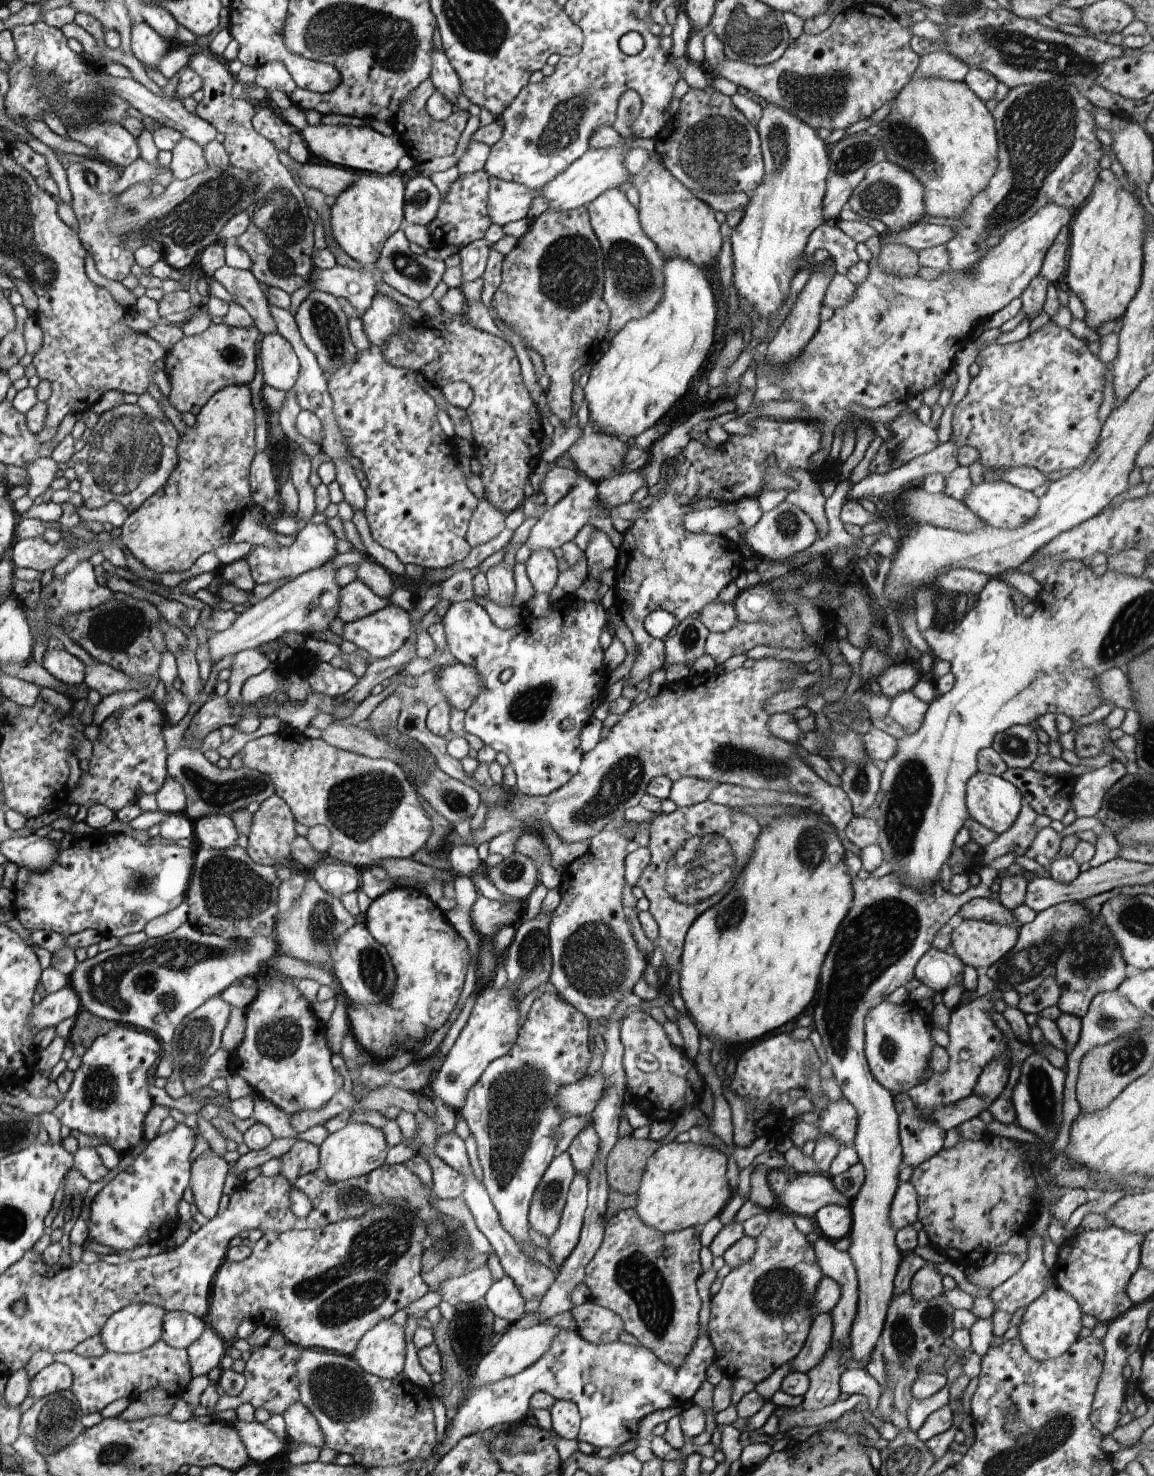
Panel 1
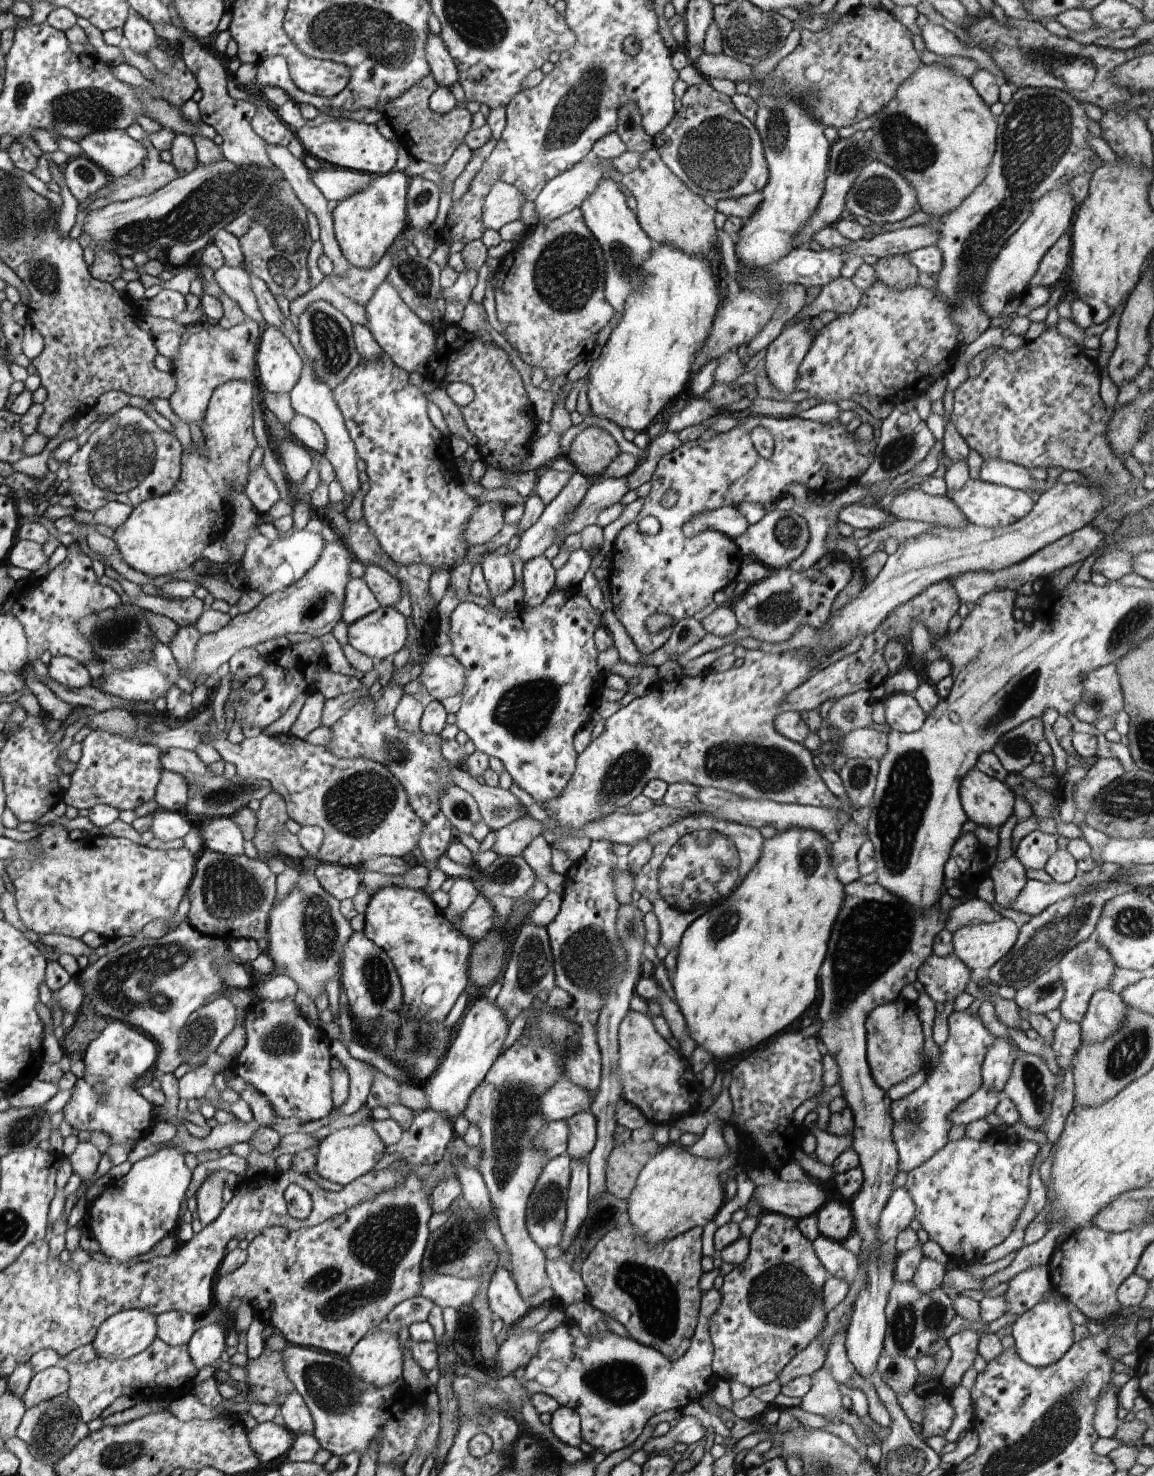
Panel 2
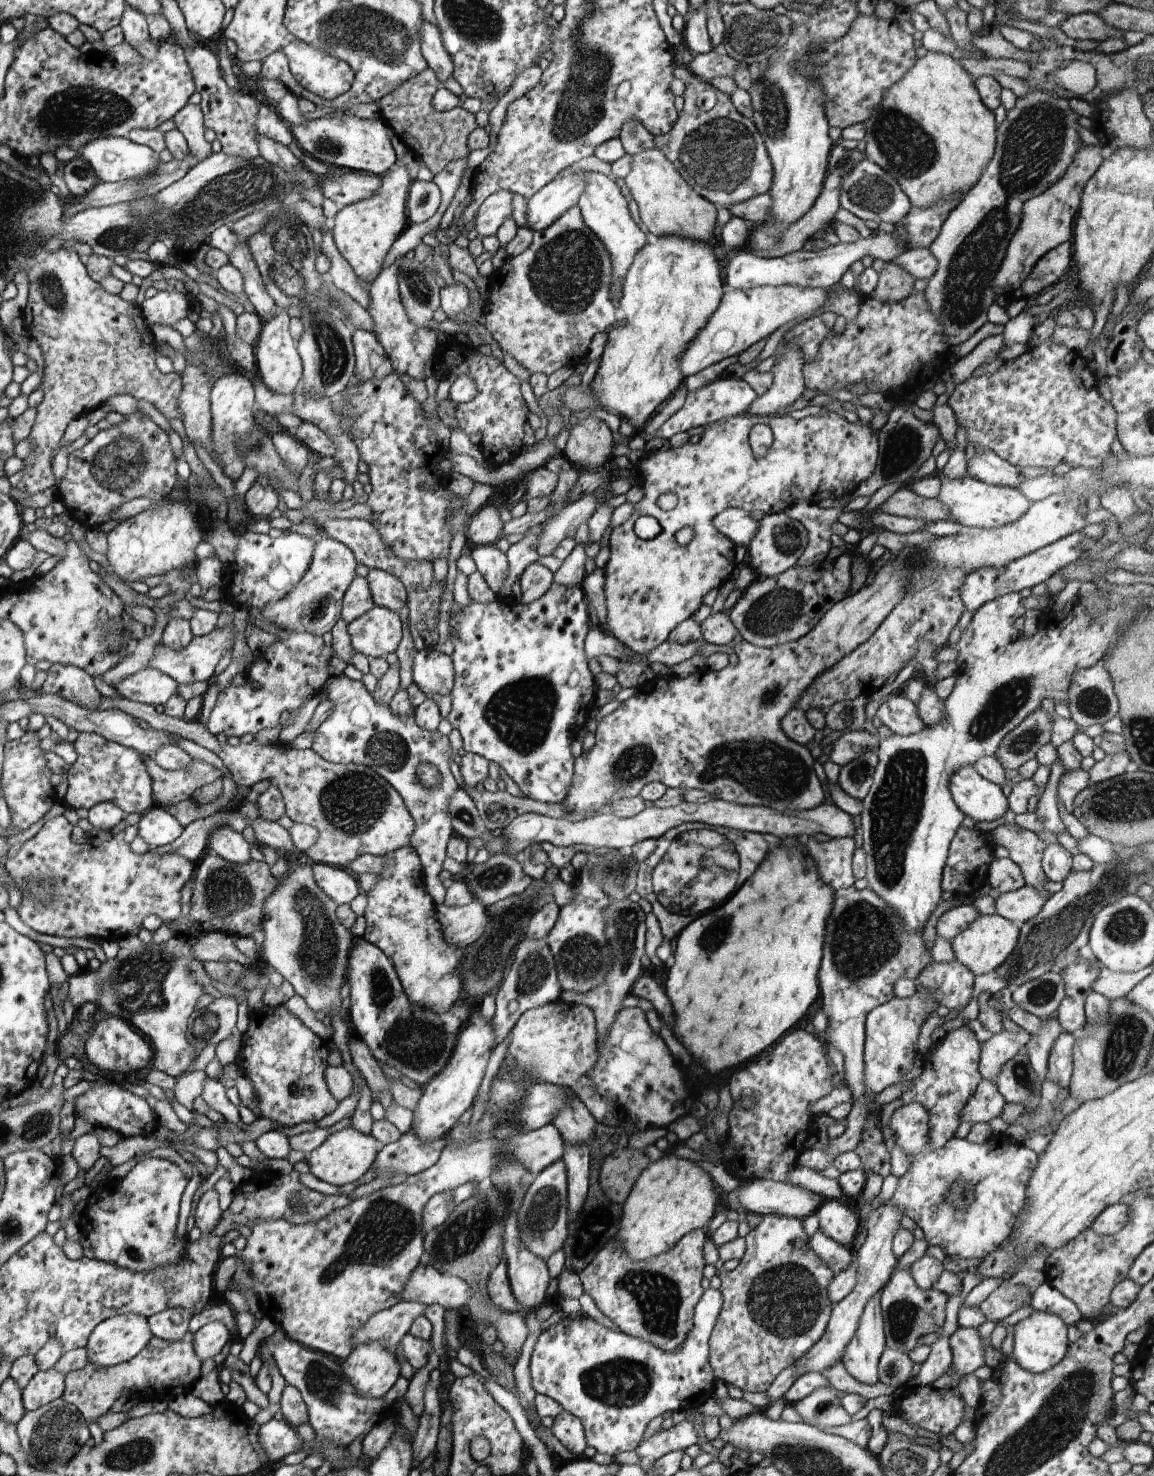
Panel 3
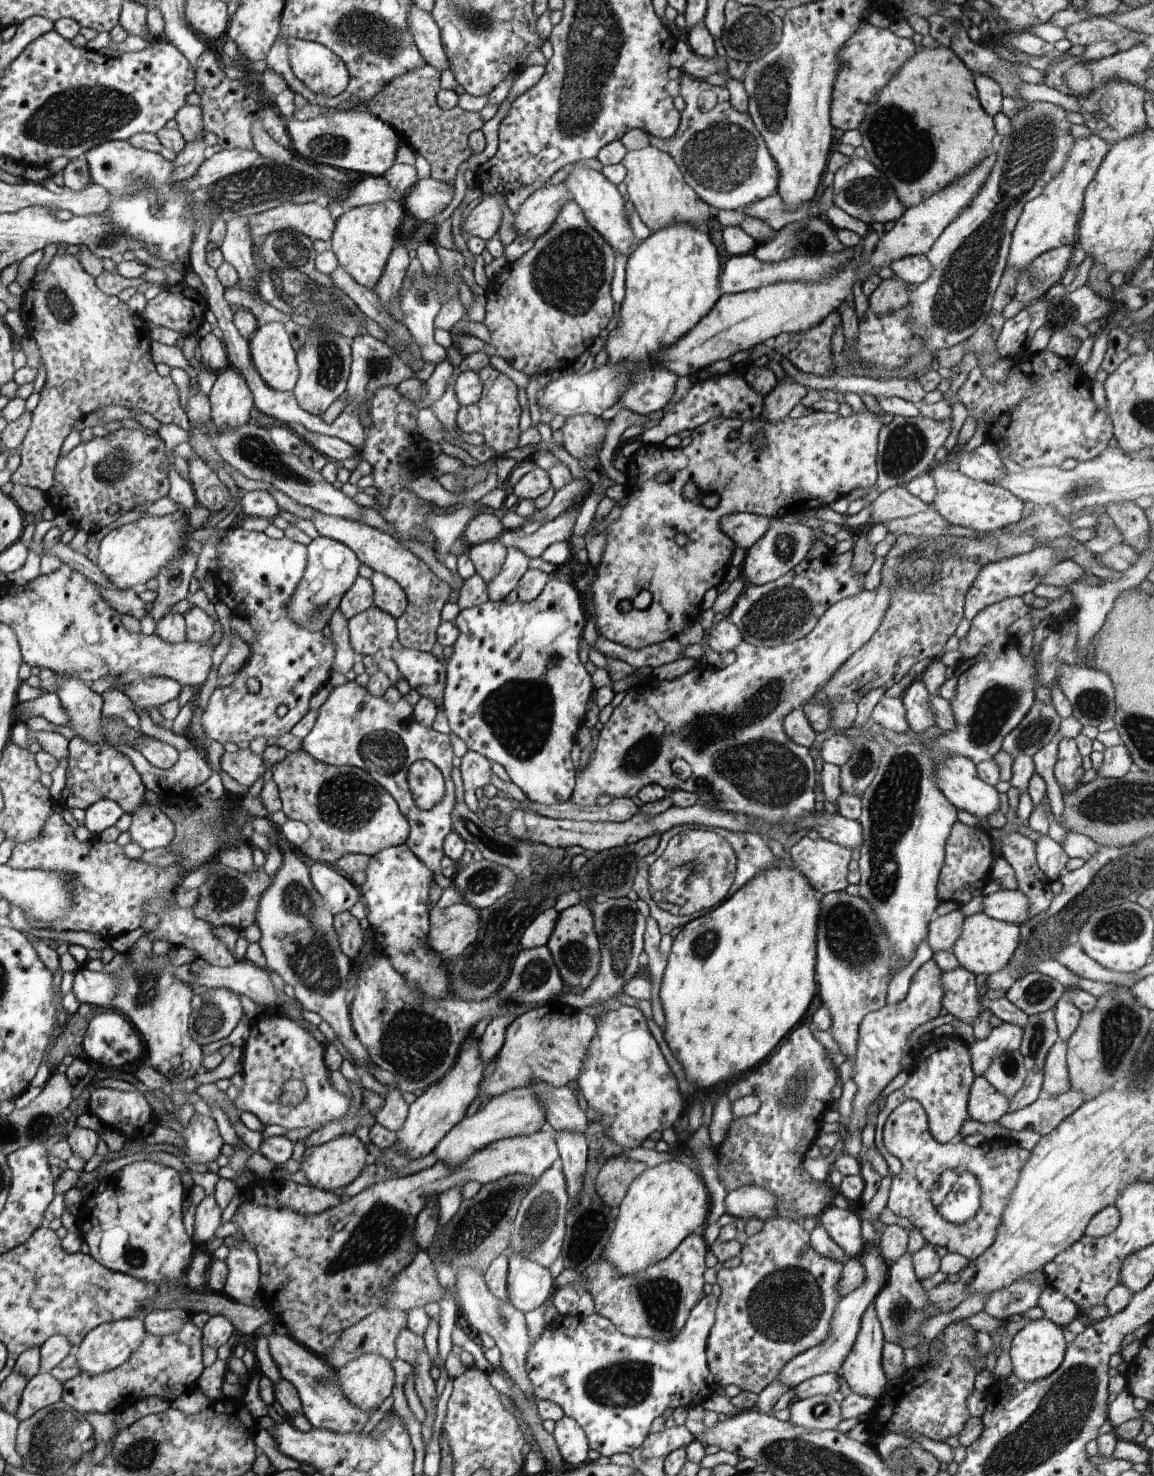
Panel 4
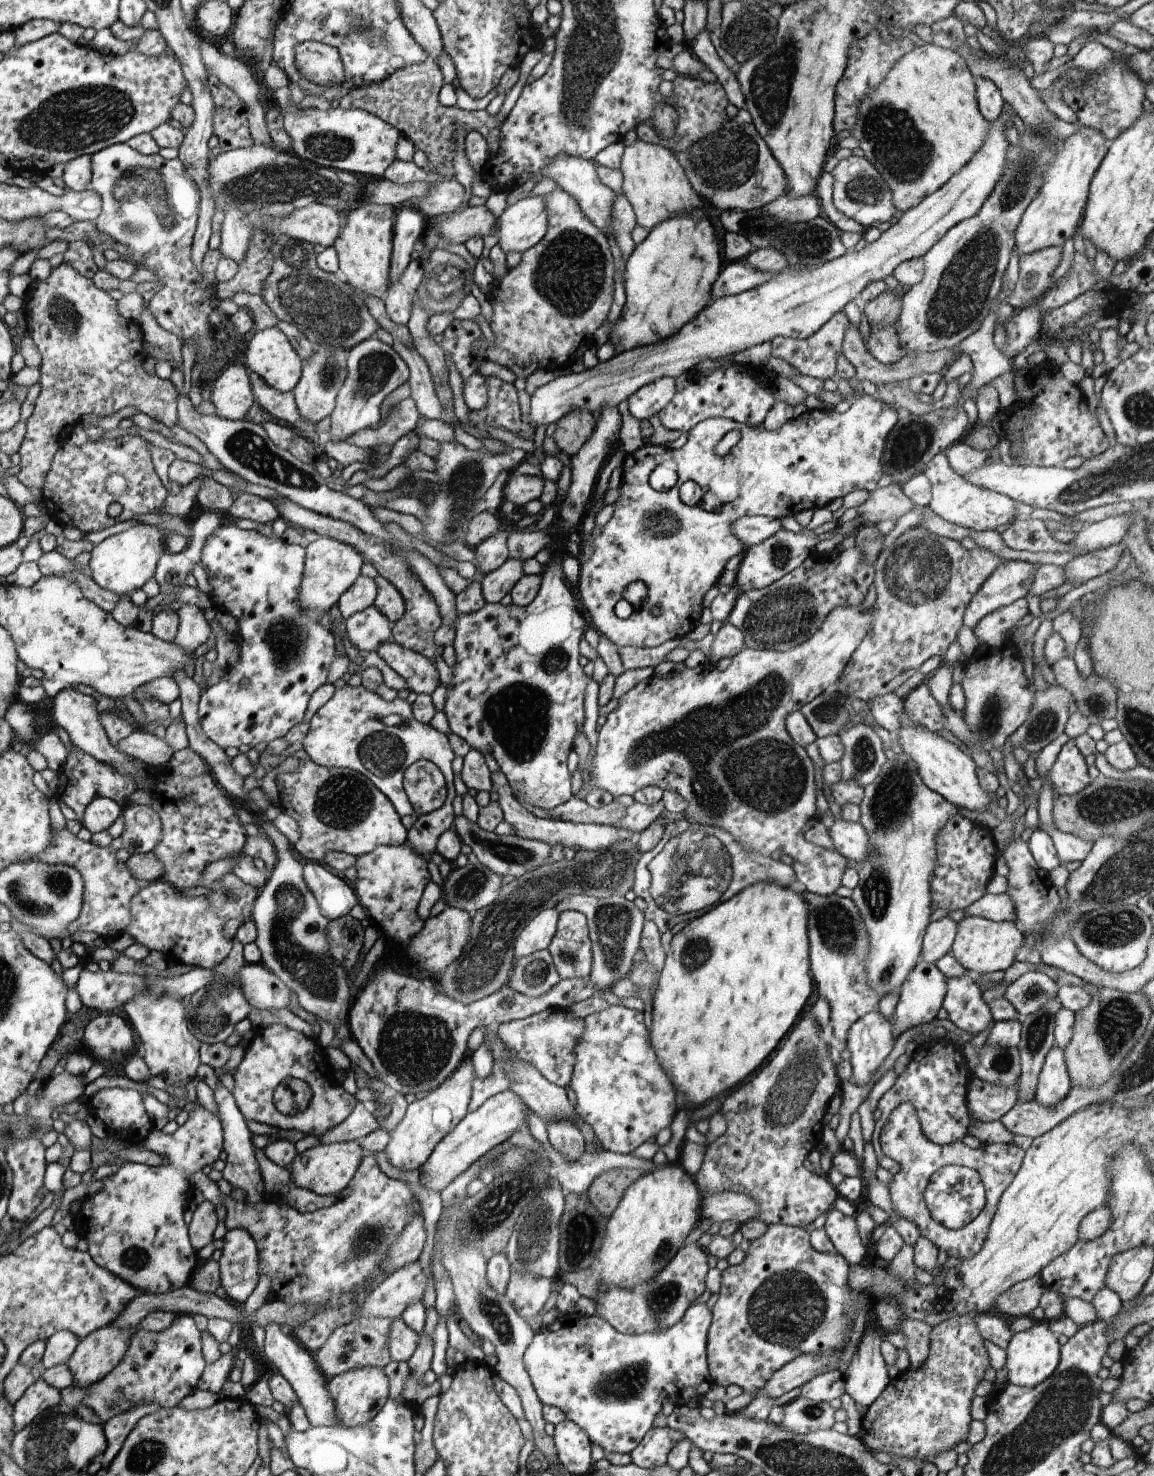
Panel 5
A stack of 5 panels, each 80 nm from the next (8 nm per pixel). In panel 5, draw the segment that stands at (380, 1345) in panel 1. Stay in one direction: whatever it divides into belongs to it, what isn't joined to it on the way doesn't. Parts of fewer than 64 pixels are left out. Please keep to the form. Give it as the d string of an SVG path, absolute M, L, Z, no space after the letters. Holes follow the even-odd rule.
M354 1367L329 1380L331 1397L337 1404L340 1426L357 1427L375 1418L389 1399L389 1380L382 1367Z

